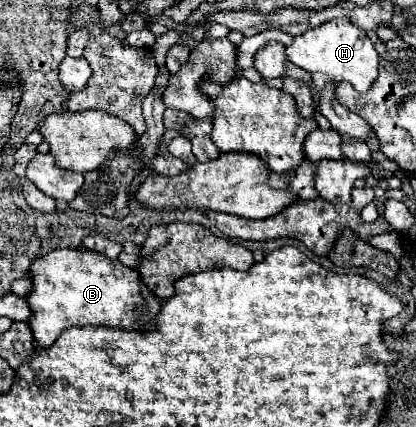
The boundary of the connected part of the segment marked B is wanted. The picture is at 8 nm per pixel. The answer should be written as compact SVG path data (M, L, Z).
M54 250L32 266L34 288L28 304L34 312L28 326L40 348L50 348L72 326L106 326L120 330L144 330L160 312L160 300L142 282L134 268L90 250Z

